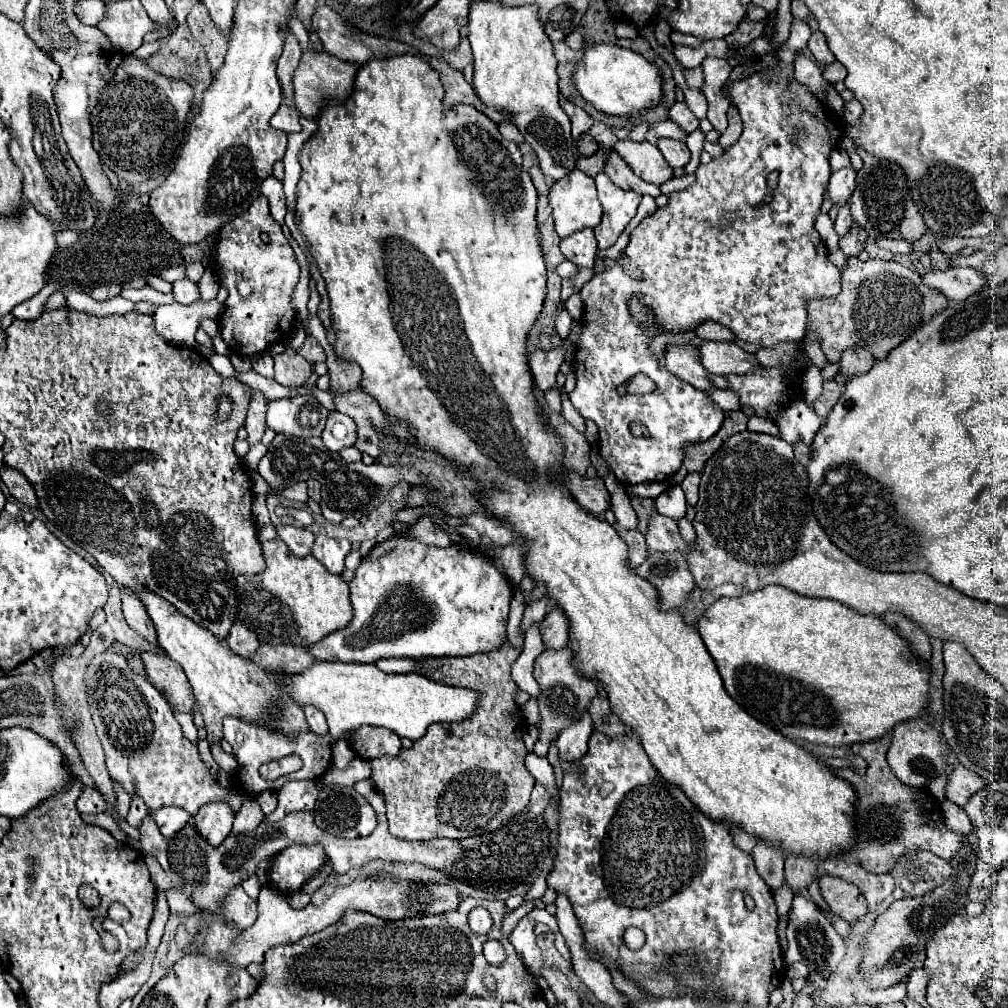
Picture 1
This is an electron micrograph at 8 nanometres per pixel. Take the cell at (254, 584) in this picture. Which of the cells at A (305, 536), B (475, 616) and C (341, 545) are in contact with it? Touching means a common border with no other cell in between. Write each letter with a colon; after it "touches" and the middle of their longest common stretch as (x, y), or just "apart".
A: touches (291, 551)
B: touches (345, 625)
C: touches (324, 566)

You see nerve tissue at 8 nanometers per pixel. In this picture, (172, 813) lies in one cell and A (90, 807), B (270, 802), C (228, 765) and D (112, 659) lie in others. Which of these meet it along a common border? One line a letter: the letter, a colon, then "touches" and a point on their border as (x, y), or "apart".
A: apart
B: apart
C: apart
D: touches (175, 806)

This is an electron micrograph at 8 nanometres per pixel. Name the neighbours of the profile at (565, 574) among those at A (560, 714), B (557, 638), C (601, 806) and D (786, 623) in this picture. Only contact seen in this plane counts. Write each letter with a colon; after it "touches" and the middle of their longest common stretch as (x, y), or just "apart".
A: touches (579, 671)
B: touches (567, 620)
C: touches (672, 782)
D: touches (733, 698)

